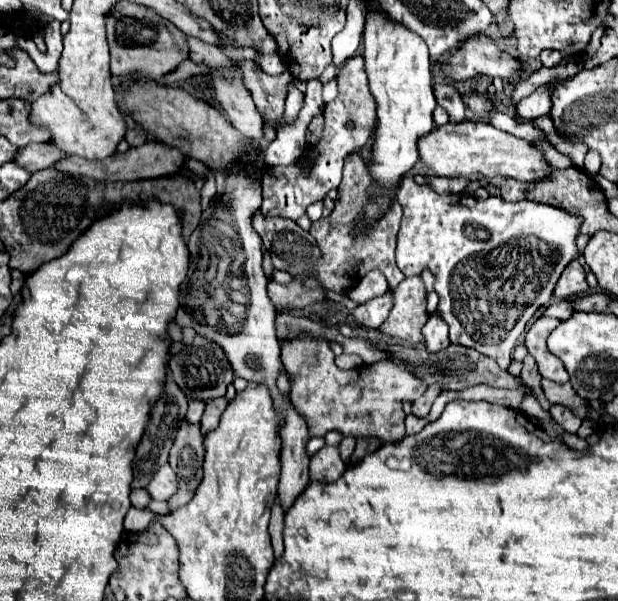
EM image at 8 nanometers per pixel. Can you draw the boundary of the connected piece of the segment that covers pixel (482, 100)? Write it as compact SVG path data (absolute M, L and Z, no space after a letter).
M469 92L462 95L462 100L465 100L465 105L471 109L475 121L488 122L487 118L493 108L493 102L490 99L482 94Z

